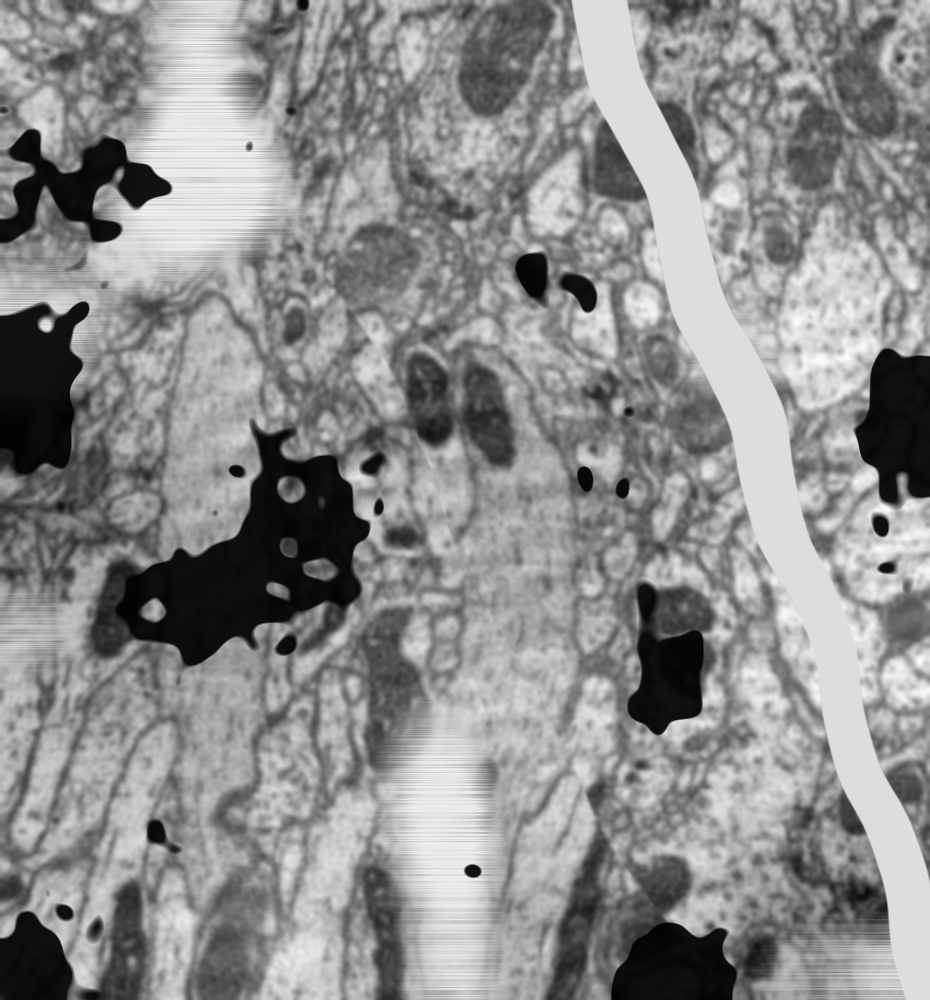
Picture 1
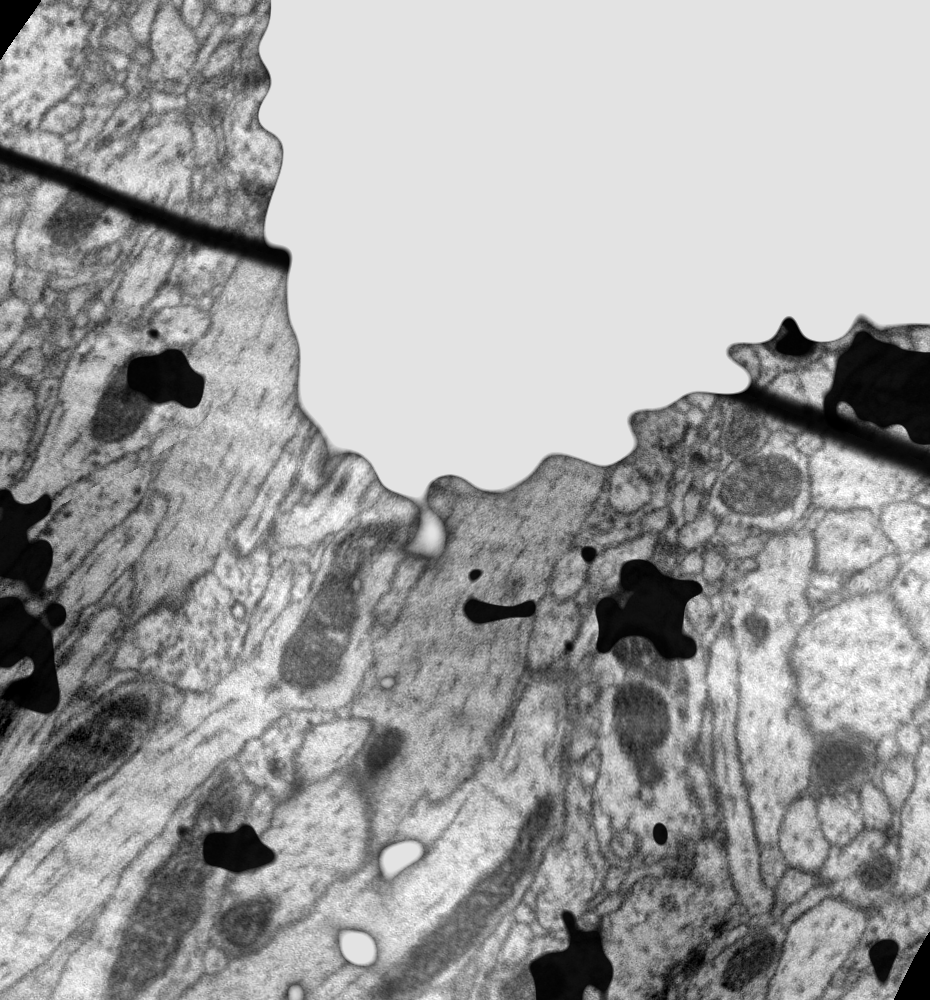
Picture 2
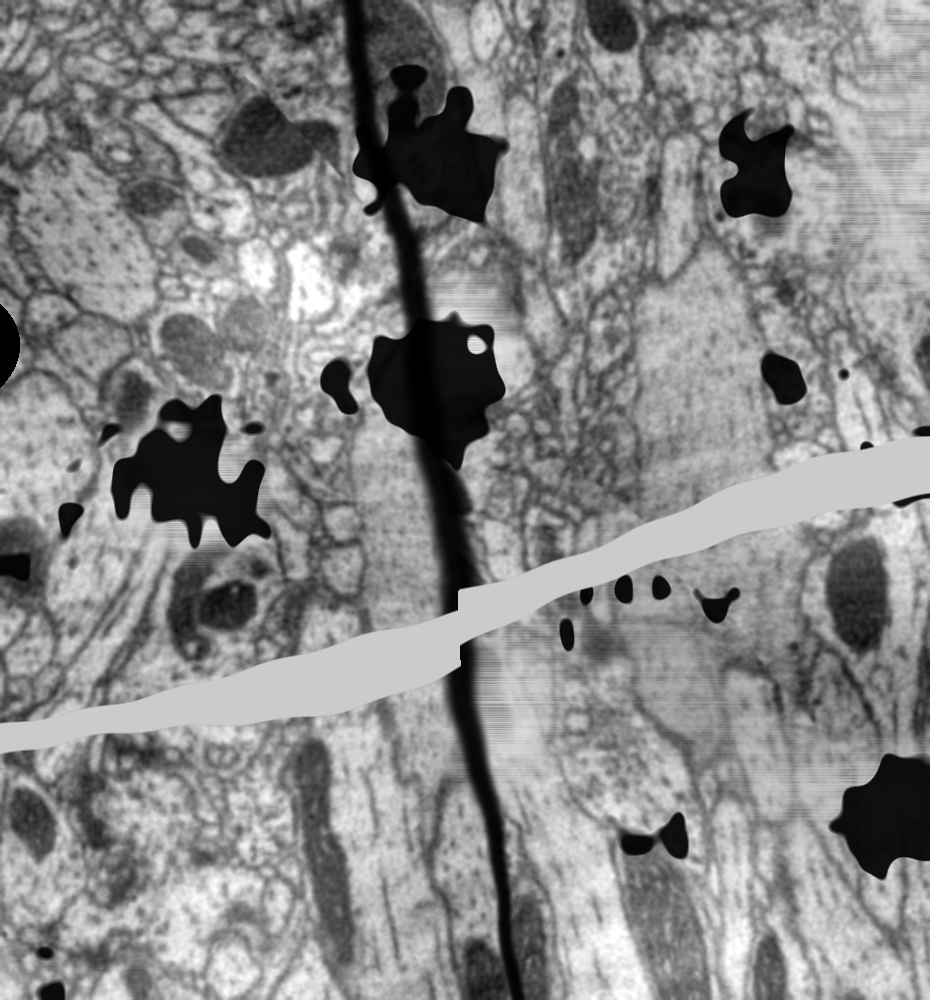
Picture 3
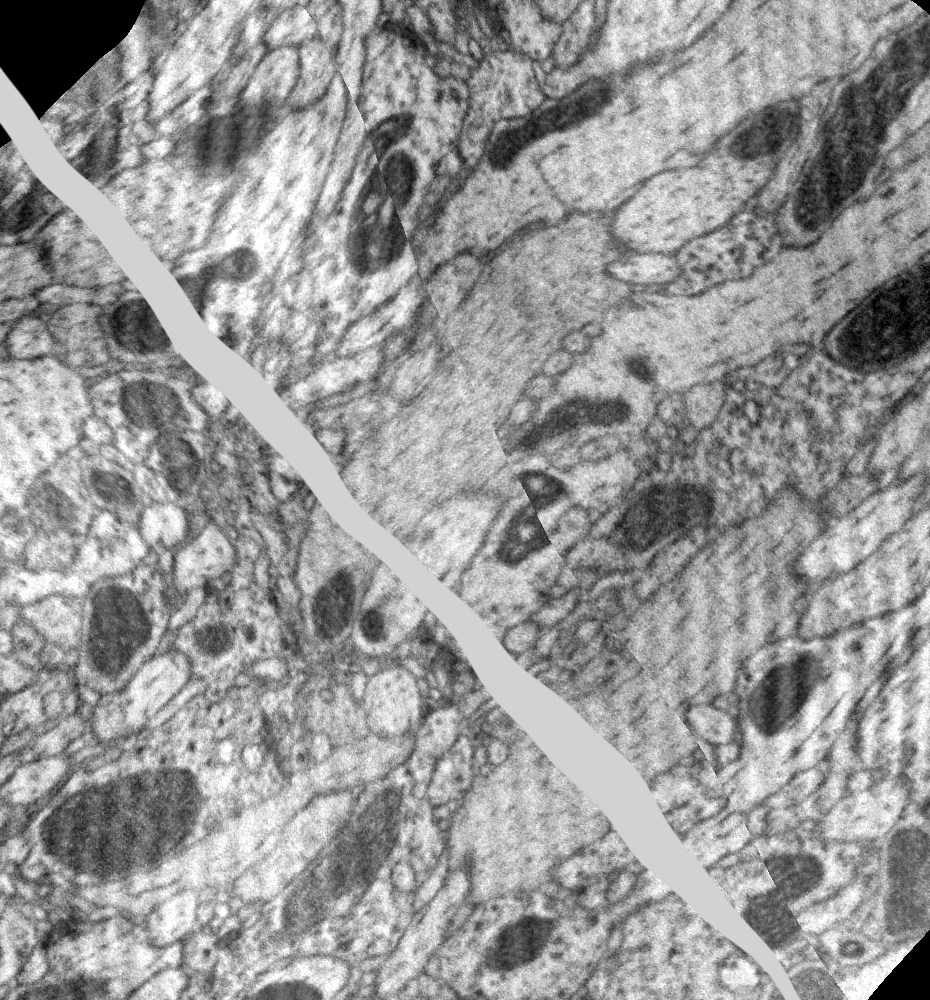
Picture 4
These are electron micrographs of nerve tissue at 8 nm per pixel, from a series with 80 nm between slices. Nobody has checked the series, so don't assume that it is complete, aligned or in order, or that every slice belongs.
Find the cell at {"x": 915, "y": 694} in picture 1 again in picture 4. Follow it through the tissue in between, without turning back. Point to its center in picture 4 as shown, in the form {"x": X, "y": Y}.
{"x": 316, "y": 73}

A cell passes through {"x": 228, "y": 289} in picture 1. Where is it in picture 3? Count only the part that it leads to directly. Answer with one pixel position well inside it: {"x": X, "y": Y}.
{"x": 678, "y": 232}

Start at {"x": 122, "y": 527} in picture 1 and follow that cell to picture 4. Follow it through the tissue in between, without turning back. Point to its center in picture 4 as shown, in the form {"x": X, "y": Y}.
{"x": 714, "y": 725}

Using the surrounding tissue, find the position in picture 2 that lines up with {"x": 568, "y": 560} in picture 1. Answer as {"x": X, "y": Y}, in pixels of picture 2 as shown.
{"x": 552, "y": 560}

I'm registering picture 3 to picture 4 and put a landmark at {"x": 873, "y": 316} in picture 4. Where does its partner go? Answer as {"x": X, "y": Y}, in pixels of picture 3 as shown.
{"x": 638, "y": 889}

